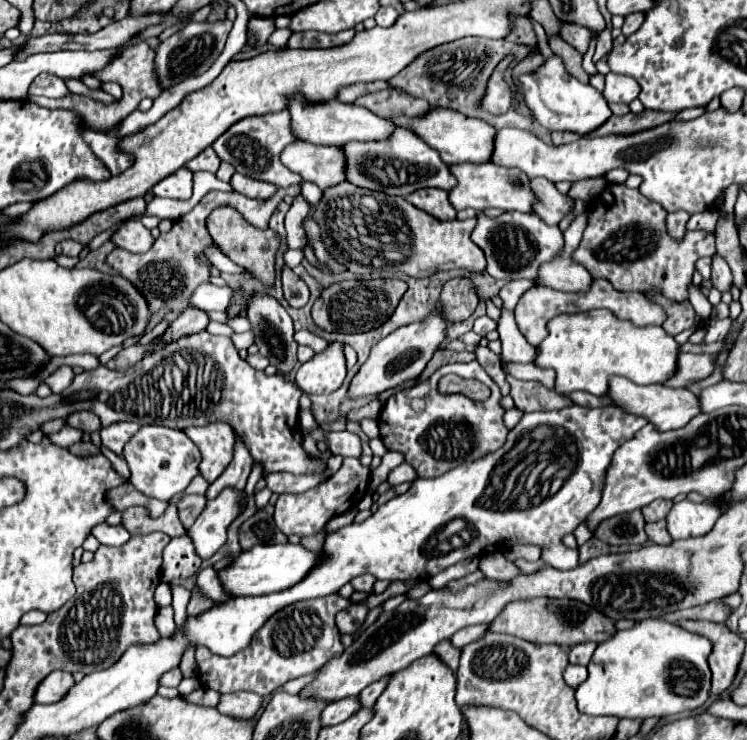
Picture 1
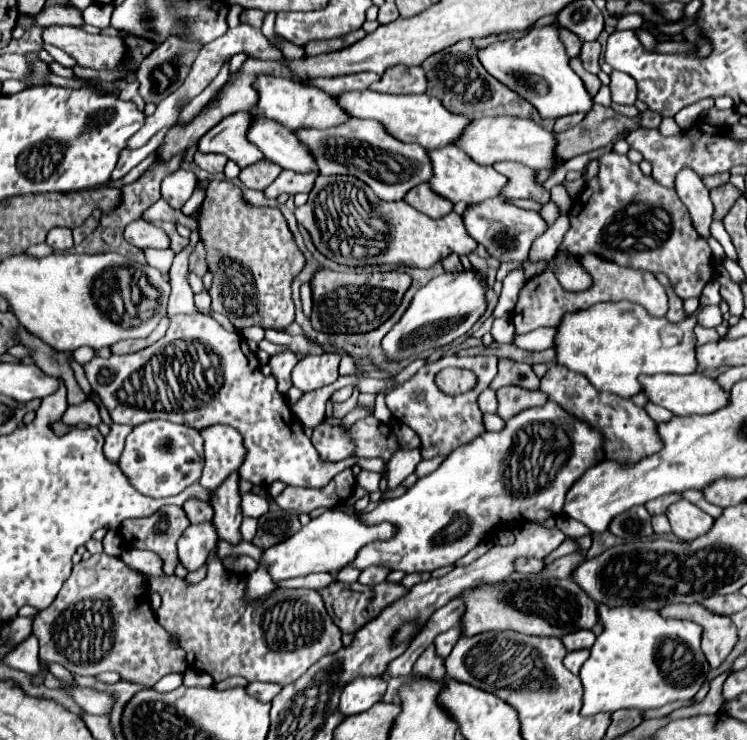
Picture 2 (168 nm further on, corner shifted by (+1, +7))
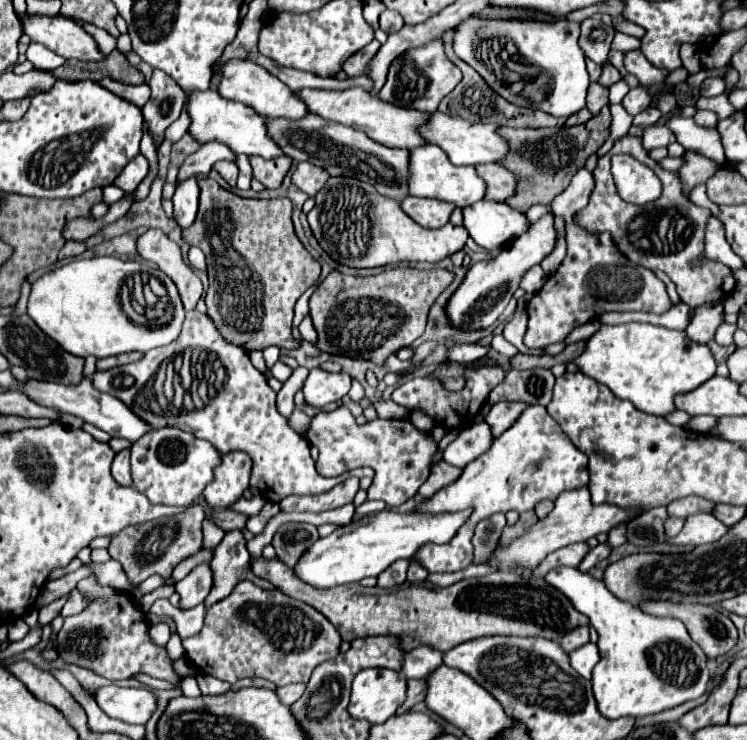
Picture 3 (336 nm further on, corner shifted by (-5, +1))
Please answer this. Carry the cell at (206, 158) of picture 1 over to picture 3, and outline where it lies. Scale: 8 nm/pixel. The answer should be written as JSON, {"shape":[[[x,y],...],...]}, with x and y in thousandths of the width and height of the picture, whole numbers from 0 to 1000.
{"shape":[[[292,218],[289,223],[286,223],[286,228],[303,242],[303,247],[308,250],[308,253],[316,253],[316,242],[319,242],[319,226],[316,226],[316,220],[313,218]]]}

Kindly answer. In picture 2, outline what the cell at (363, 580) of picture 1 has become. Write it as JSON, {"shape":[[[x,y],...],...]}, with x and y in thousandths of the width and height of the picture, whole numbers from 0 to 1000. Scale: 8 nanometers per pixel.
{"shape":[[[501,764],[501,766],[493,766],[493,769],[487,769],[487,772],[482,774],[479,788],[485,788],[485,791],[503,791],[503,788],[511,788],[519,774],[522,774],[522,769],[509,766],[509,764]]]}

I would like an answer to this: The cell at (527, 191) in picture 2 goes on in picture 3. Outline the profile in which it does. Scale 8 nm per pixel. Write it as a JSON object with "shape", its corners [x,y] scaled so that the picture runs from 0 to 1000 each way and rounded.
{"shape":[[[651,220],[651,223],[640,223],[635,228],[640,231],[640,239],[645,239],[651,247],[648,269],[675,272],[677,266],[683,266],[688,261],[691,239],[683,231],[677,231],[675,226],[669,226],[664,220]]]}

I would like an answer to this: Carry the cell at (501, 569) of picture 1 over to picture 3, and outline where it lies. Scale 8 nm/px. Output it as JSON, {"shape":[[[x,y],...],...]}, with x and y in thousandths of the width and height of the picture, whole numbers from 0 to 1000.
{"shape":[[[744,766],[731,777],[731,785],[752,799],[768,820],[782,828],[790,836],[790,845],[801,853],[801,877],[803,877],[803,896],[793,904],[793,931],[795,945],[801,953],[801,961],[814,972],[827,969],[865,969],[884,961],[892,961],[897,955],[905,955],[910,950],[918,950],[924,945],[934,945],[945,936],[950,907],[948,907],[948,888],[942,880],[924,864],[918,847],[913,839],[900,834],[876,834],[846,815],[838,815],[819,804],[819,799],[809,791],[809,785],[795,782],[790,774],[779,774],[768,766]]]}

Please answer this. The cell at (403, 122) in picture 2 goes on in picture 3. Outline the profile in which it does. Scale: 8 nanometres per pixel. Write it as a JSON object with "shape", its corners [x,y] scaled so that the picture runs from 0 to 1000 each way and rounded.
{"shape":[[[469,118],[461,123],[434,123],[434,120],[404,120],[396,123],[399,131],[407,134],[410,145],[415,153],[431,155],[434,161],[442,161],[447,166],[458,166],[466,172],[474,172],[503,193],[511,193],[517,199],[535,199],[535,201],[552,201],[565,196],[565,185],[560,182],[560,172],[573,161],[570,153],[565,150],[552,150],[552,147],[538,147],[527,145],[525,139],[514,139],[509,131],[487,123],[485,118]]]}

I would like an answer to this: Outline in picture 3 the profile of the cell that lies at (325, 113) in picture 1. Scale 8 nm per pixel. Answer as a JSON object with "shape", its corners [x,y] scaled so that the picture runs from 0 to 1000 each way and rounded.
{"shape":[[[308,80],[303,85],[289,82],[284,91],[284,99],[295,99],[295,109],[289,123],[308,136],[327,139],[337,145],[345,155],[351,158],[388,158],[388,161],[402,161],[412,153],[410,142],[388,123],[378,109],[372,109],[367,101],[361,101],[353,91],[337,85],[337,82],[324,82],[324,80]]]}

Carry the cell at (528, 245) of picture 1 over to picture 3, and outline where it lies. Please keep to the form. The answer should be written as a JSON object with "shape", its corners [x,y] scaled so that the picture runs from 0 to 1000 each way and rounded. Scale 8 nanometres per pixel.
{"shape":[[[643,269],[640,274],[621,280],[618,291],[627,318],[637,326],[637,331],[653,339],[672,334],[710,307],[704,291],[667,272]]]}

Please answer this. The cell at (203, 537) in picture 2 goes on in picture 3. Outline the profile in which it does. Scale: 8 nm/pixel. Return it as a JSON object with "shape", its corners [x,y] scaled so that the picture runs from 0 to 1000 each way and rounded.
{"shape":[[[270,761],[262,769],[257,769],[252,780],[246,780],[233,791],[236,801],[241,804],[238,823],[257,823],[265,815],[270,815],[281,799],[281,791],[284,791],[284,772],[278,761]]]}

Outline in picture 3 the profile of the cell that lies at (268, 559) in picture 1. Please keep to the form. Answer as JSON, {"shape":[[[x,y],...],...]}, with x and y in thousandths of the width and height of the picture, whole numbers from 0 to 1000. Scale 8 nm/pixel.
{"shape":[[[514,688],[498,696],[490,696],[485,701],[474,701],[463,712],[447,718],[439,726],[428,726],[415,745],[407,747],[407,753],[394,766],[396,777],[407,782],[412,791],[420,793],[450,793],[461,788],[479,788],[487,780],[503,780],[514,769],[519,769],[533,755],[552,755],[557,745],[570,734],[600,734],[618,707],[629,699],[629,688],[621,688],[616,693],[565,693],[565,691],[549,691],[549,693],[533,693],[525,688]]]}

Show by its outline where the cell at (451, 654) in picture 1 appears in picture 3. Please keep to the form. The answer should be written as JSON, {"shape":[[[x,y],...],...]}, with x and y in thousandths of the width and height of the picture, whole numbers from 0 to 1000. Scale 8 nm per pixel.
{"shape":[[[557,918],[546,920],[546,945],[544,945],[541,953],[535,955],[535,961],[538,961],[538,964],[549,961],[557,950],[565,950],[568,942],[570,942],[570,923],[568,923],[568,918],[562,918],[562,920],[557,920]]]}

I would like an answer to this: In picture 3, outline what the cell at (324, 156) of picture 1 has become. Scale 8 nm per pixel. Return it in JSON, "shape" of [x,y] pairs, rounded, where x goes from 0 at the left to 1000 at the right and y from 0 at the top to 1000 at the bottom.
{"shape":[[[286,120],[257,123],[249,128],[249,139],[252,139],[249,150],[252,150],[252,158],[257,164],[252,172],[252,180],[268,196],[281,193],[281,191],[292,191],[292,193],[303,193],[303,199],[308,199],[316,209],[321,209],[321,207],[329,207],[335,212],[348,209],[353,215],[367,215],[367,212],[378,209],[375,199],[356,180],[353,158],[343,155],[340,147],[327,145],[327,139],[303,136]]]}

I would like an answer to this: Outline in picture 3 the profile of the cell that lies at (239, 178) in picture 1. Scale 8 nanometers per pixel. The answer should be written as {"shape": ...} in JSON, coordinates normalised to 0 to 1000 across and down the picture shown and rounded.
{"shape":[[[345,209],[335,212],[340,239],[356,250],[356,255],[372,255],[391,226],[391,215],[386,209],[375,209],[372,215],[351,215]]]}

